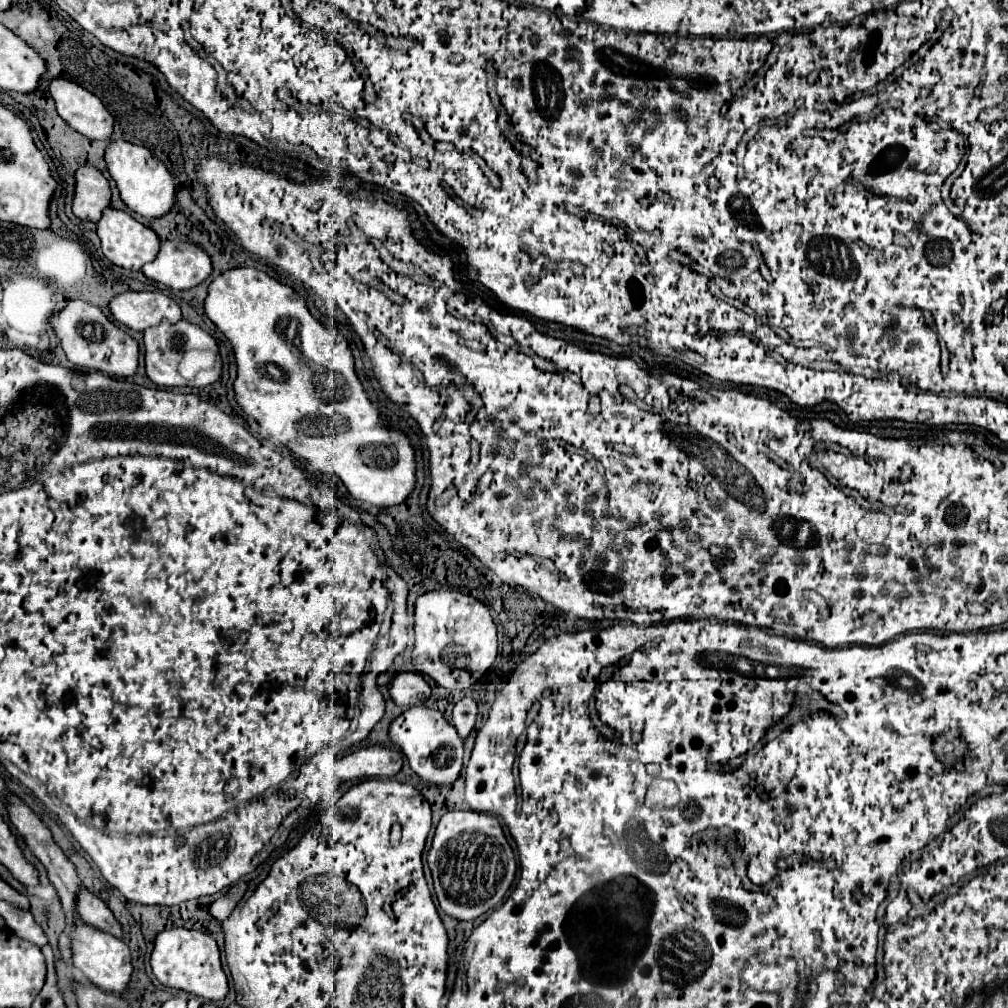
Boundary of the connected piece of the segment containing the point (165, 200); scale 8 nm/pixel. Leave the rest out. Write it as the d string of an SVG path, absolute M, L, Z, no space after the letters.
M111 141L107 147L107 153L105 153L105 161L107 161L107 169L109 169L111 177L117 181L121 199L125 201L125 205L131 211L135 211L147 219L157 219L157 217L167 215L173 209L175 177L145 147L131 145L127 141Z

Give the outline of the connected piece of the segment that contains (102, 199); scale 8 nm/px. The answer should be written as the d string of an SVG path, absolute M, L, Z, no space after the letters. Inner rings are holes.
M81 167L75 173L77 187L73 199L73 213L79 219L97 223L103 211L111 205L111 187L103 173L95 167Z

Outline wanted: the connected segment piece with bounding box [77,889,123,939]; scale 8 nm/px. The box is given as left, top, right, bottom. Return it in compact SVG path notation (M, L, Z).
M87 889L79 891L79 899L77 899L77 911L81 915L81 919L85 923L91 923L95 929L109 933L117 939L123 939L121 933L121 923L113 917L111 909L95 895L91 895Z

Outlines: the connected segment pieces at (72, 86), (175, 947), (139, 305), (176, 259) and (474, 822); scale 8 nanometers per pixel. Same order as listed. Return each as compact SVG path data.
M67 79L51 81L51 97L63 121L81 135L97 141L109 141L113 135L113 115L99 97Z
M189 929L161 931L155 939L155 949L151 955L151 969L153 969L153 975L165 987L193 993L211 1003L225 999L225 995L229 993L227 975L221 969L217 943L215 939L211 939L209 935L201 931L189 931Z
M161 291L121 293L109 303L109 309L123 327L133 331L145 331L161 321L177 323L181 319L179 305Z
M165 241L159 257L147 263L143 273L151 281L185 291L201 285L213 273L213 265L209 255L199 247L181 241Z
M449 811L441 817L427 855L439 907L461 921L473 921L495 909L515 879L515 853L497 817L475 811Z

